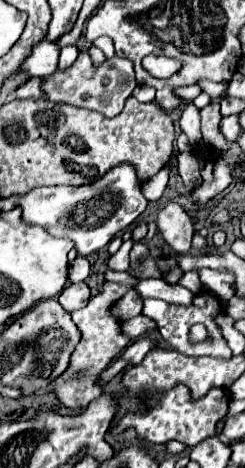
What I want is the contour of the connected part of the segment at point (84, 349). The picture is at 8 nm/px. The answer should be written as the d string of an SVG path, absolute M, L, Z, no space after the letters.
M104 283L100 293L90 297L90 303L72 313L72 319L80 331L80 341L70 357L70 365L68 369L56 377L56 381L52 381L50 391L56 395L56 399L68 407L68 409L78 409L78 407L88 407L92 399L100 397L104 391L104 385L98 385L100 375L108 369L108 365L132 343L132 339L128 335L122 333L122 323L110 313L112 305L122 299L126 295L126 291L130 291L132 285L120 285L120 283Z

